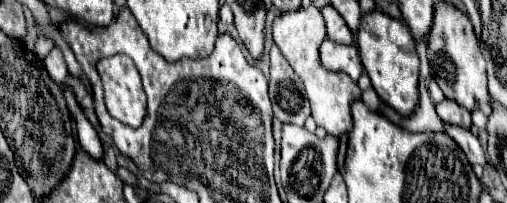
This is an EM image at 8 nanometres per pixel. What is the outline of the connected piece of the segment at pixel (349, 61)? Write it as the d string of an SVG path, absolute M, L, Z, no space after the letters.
M325 39L321 43L321 63L329 71L343 71L347 73L355 83L363 71L363 63L359 59L357 45L341 45L337 41Z

